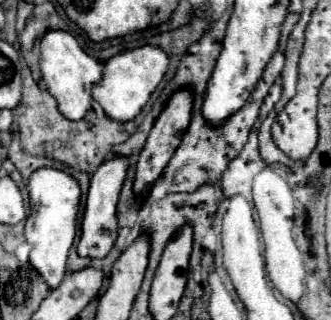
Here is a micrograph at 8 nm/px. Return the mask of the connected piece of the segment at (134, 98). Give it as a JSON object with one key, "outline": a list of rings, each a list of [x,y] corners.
{"outline":[[[151,45],[115,55],[105,63],[103,79],[93,87],[93,99],[101,105],[101,109],[105,111],[107,117],[111,117],[119,123],[131,121],[143,111],[151,93],[165,77],[167,67],[169,67],[169,57],[159,47],[151,47]]]}

